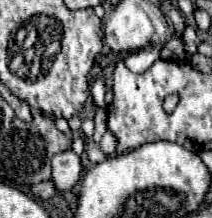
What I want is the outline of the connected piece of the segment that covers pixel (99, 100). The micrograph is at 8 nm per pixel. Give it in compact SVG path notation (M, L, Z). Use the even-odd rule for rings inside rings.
M95 79L95 83L91 85L91 95L93 95L93 99L95 99L95 105L97 105L97 107L107 107L107 105L105 105L105 101L103 101L105 91L107 91L105 81L103 81L103 79Z

